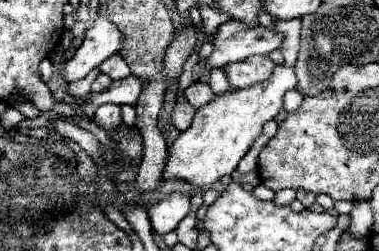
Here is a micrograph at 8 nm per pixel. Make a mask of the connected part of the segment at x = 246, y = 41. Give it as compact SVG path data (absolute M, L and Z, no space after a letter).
M231 19L219 27L215 37L215 51L209 57L207 65L197 63L195 77L201 75L205 67L223 67L227 63L243 61L253 55L269 55L271 51L279 49L283 43L283 35L275 31L273 25L247 25L243 21Z

